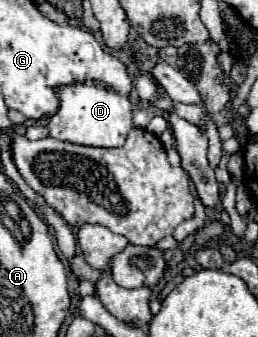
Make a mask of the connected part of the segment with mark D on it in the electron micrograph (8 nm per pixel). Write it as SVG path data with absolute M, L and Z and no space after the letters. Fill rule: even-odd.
M96 84L64 86L58 90L58 94L60 94L60 108L56 114L50 116L46 124L50 138L102 148L116 148L126 142L126 136L132 128L132 104L128 96L122 96Z

